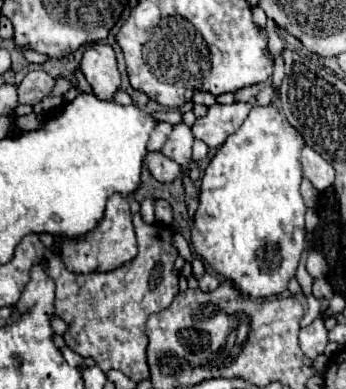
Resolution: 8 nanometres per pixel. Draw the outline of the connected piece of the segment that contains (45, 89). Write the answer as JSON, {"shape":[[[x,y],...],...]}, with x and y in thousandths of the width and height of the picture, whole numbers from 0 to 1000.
{"shape":[[[84,183],[72,193],[72,203],[55,213],[49,234],[55,234],[55,265],[61,270],[101,270],[113,265],[130,244],[142,244],[153,234],[159,203],[130,188],[130,183]]]}

